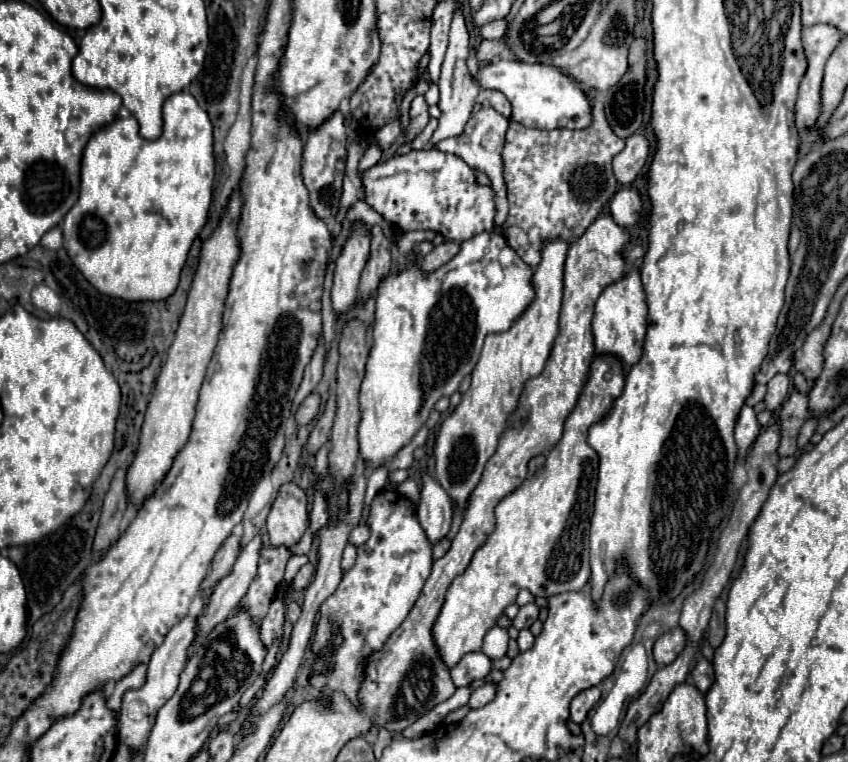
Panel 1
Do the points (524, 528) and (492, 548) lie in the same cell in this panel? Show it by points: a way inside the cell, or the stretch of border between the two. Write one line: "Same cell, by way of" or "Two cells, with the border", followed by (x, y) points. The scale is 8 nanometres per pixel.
Same cell, by way of (508, 538)

